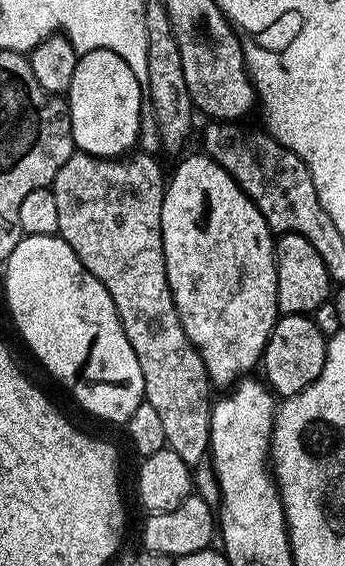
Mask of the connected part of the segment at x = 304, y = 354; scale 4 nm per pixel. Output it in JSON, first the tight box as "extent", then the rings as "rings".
{"extent":[263,315,327,398],"rings":[[[312,315],[281,316],[277,325],[271,330],[269,341],[265,347],[263,357],[264,383],[281,398],[299,394],[303,390],[307,390],[307,386],[311,386],[311,382],[315,382],[315,378],[319,378],[325,365],[326,354],[327,337],[319,330]]]}

